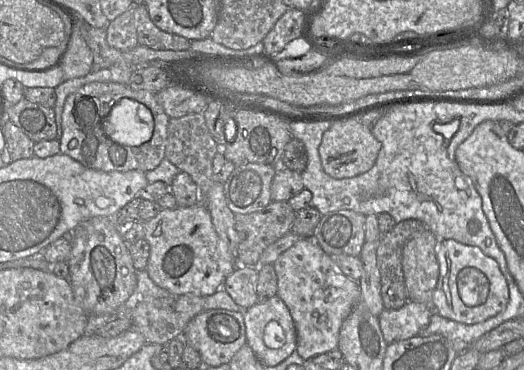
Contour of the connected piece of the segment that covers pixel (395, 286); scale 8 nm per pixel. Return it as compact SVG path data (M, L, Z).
M417 219L396 223L392 230L382 234L377 248L377 266L380 271L381 296L386 309L399 309L409 300L402 268L405 244L428 227Z

